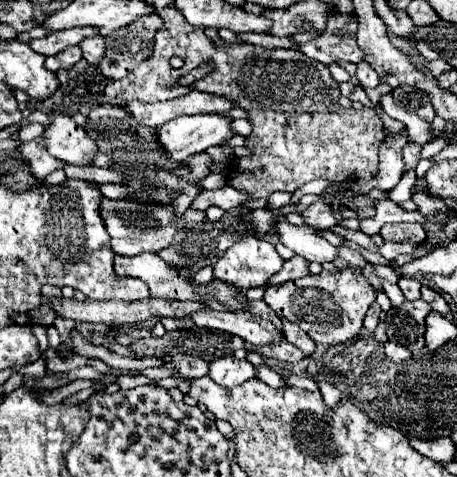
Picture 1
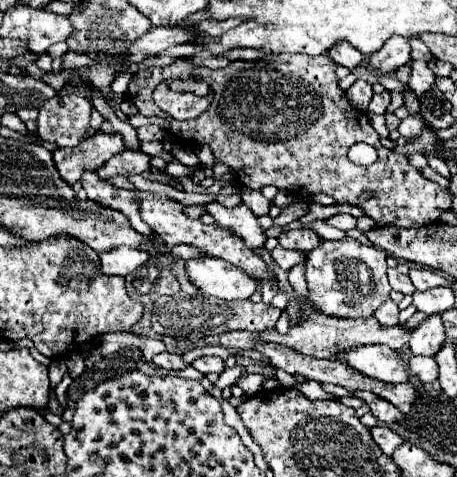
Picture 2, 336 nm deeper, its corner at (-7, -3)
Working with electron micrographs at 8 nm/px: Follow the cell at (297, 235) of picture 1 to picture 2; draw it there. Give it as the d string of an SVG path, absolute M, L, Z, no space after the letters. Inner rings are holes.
M210 203L210 205L204 207L204 211L208 215L212 215L214 221L220 227L224 227L224 229L232 231L234 235L238 235L248 247L252 247L252 249L264 247L266 237L262 233L262 229L258 227L258 217L244 203L234 207L234 209L226 209L220 203Z

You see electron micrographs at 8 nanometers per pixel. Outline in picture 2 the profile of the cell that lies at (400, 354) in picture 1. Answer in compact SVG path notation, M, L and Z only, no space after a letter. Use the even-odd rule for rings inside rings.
M412 357L410 375L418 377L422 383L434 383L438 379L438 365L434 359L428 357Z

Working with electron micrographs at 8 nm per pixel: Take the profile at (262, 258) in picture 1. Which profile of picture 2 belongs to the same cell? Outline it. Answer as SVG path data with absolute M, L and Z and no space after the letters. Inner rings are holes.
M196 257L186 261L186 273L194 287L202 293L234 301L234 299L248 299L252 293L260 289L260 283L252 283L244 271L236 271L232 263L224 263L222 259L212 257Z

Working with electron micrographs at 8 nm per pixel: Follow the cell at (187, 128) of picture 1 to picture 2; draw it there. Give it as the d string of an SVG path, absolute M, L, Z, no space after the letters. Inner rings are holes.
M120 151L112 159L108 159L108 163L104 163L104 167L96 171L96 175L102 181L108 181L108 177L114 177L114 175L124 175L124 177L140 175L150 167L148 161L150 161L150 155L142 151Z

